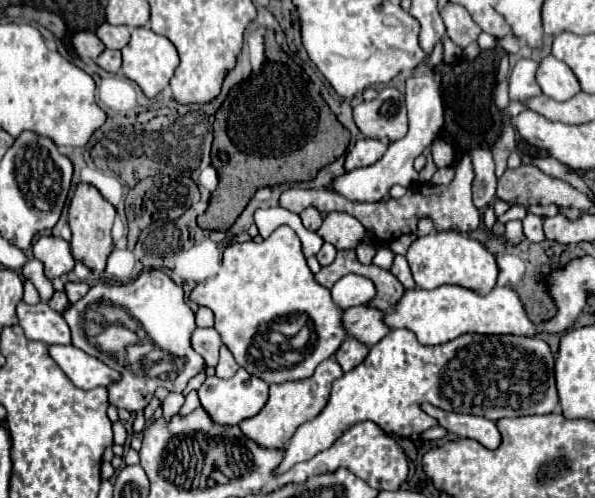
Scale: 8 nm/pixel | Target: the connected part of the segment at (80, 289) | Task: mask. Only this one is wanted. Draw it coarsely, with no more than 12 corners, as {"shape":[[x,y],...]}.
{"shape":[[65,280],[65,294],[69,302],[77,302],[89,290],[85,282]]}

